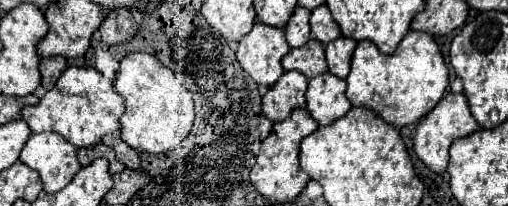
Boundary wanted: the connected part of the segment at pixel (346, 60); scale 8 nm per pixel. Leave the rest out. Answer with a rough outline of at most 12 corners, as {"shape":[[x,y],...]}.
{"shape":[[339,37],[325,47],[329,73],[349,75],[355,41]]}

